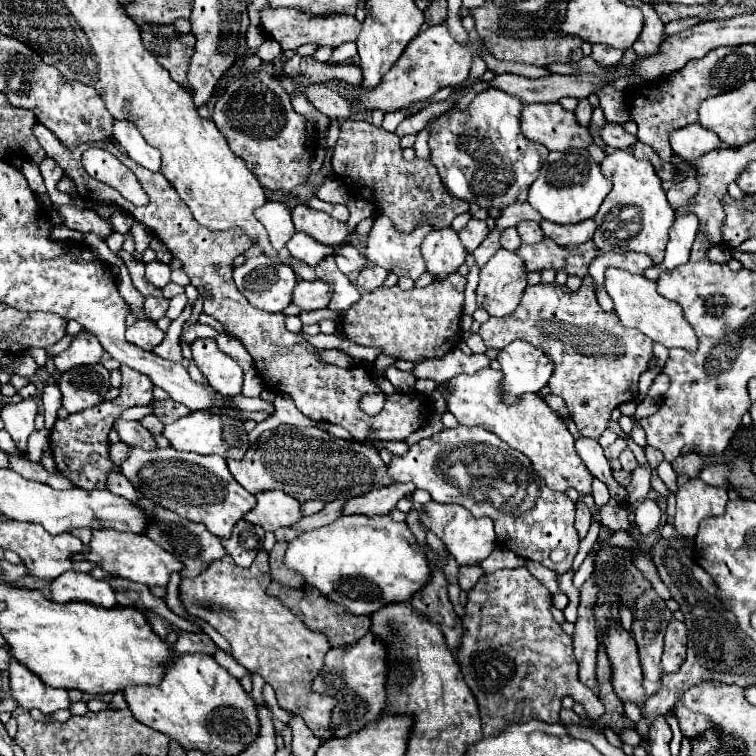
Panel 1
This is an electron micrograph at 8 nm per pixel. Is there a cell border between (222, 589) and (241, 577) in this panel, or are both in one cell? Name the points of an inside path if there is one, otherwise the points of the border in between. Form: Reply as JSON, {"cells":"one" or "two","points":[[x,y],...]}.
{"cells":"one","points":[[233,584]]}

